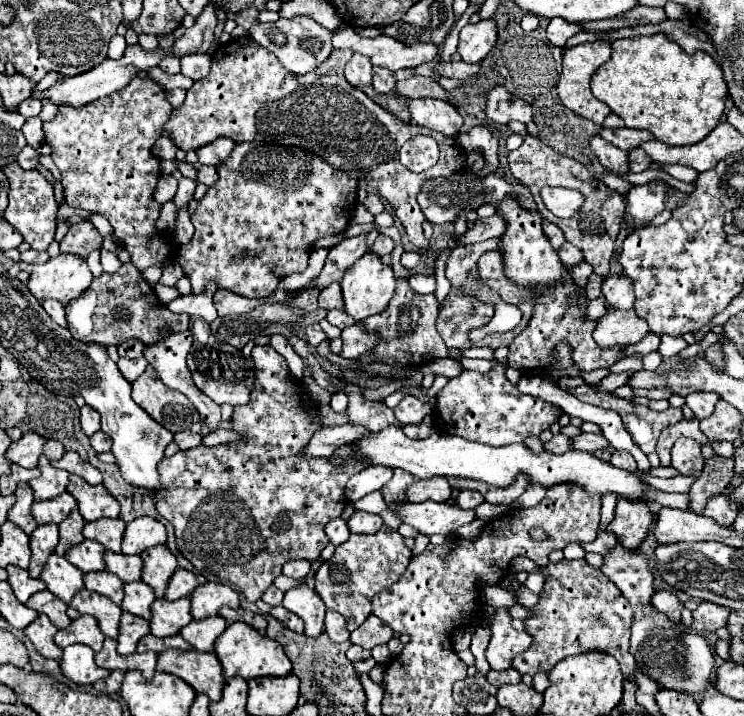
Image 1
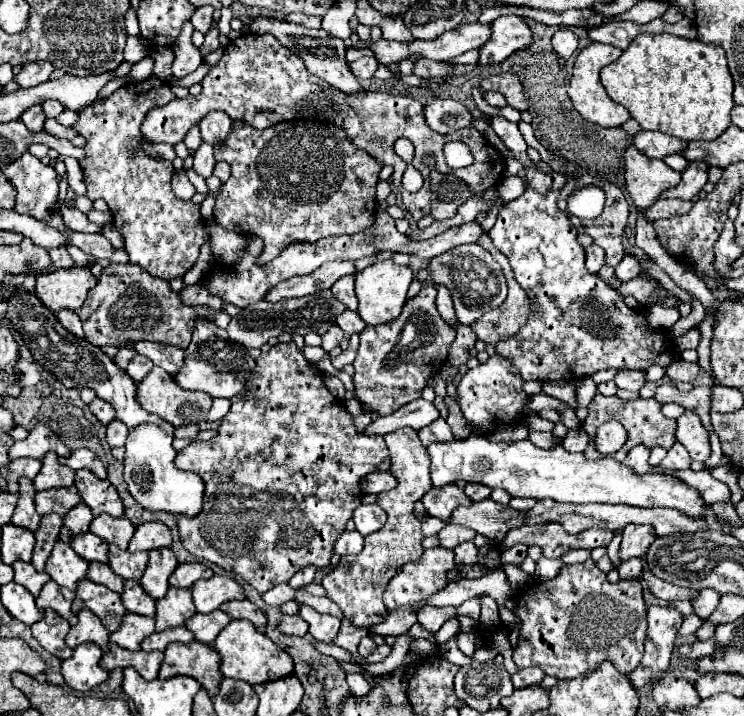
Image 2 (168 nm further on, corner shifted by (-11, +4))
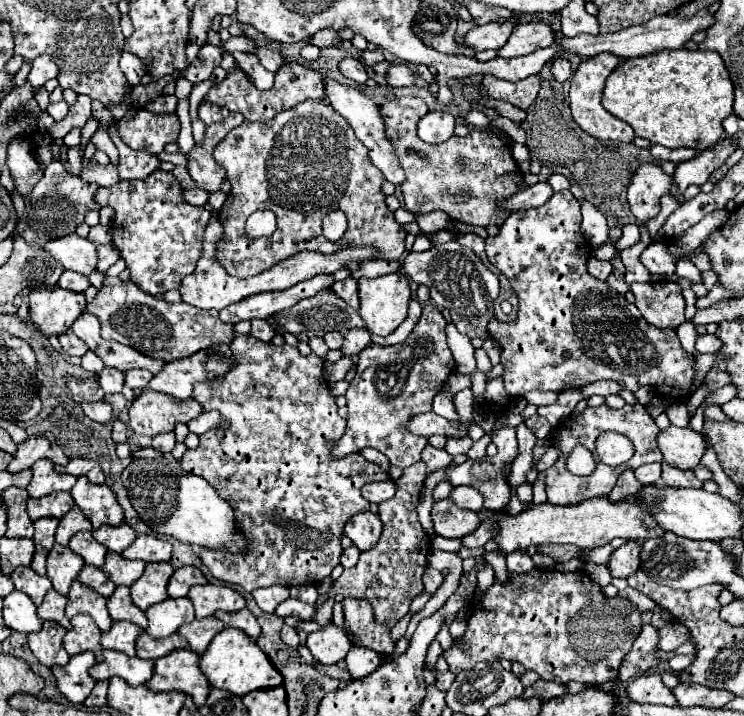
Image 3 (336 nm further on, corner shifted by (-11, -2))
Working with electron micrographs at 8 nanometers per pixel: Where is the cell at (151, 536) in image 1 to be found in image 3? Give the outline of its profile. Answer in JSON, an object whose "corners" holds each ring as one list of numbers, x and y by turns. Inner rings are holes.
{"corners":[[140,534,132,546,128,546,122,556,128,560,144,560,144,562,168,562,172,554,172,544,168,540]]}

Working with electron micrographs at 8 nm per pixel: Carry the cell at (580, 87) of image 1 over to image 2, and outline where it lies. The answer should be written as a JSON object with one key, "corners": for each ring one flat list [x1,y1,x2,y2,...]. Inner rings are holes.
{"corners":[[592,42,588,44,578,56,576,56,576,62,574,62,574,72,572,72,572,78,570,78,570,84,568,84,568,96,574,104,574,108,580,112,580,116,586,120,586,122,592,122,592,124,598,124,598,126,604,126,604,128,618,128,622,126,628,118,630,118,630,112,612,102,608,98,608,94,604,92,604,86,600,82,600,70,614,62,618,56,622,54,620,48,616,46,610,46,610,44,598,44,598,42]]}

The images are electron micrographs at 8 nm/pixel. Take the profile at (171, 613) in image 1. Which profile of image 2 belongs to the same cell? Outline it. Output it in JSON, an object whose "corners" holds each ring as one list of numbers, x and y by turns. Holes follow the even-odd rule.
{"corners":[[168,588,166,596,156,600,156,632,162,632,166,628,182,626,188,618,196,614,192,604,190,590,184,588]]}

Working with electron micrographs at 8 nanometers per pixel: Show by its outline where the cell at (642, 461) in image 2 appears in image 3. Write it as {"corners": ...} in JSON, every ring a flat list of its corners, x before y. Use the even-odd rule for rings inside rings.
{"corners":[[626,468,626,470,620,474,620,478,618,478,618,482,616,482,616,486,612,488,612,492,610,492,608,498,610,498,610,502,622,502,626,496,636,494,638,488,640,488,640,482,636,482,634,470,632,470,632,468]]}

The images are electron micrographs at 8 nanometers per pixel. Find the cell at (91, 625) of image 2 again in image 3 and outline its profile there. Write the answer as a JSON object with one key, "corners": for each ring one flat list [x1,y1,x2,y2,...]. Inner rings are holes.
{"corners":[[78,614,72,618,72,630,66,632,66,636,64,636,64,648,70,656,92,650,96,654,96,660,100,662,100,658,102,658,100,636,102,636,102,632,92,622,92,618,88,618,86,614]]}

